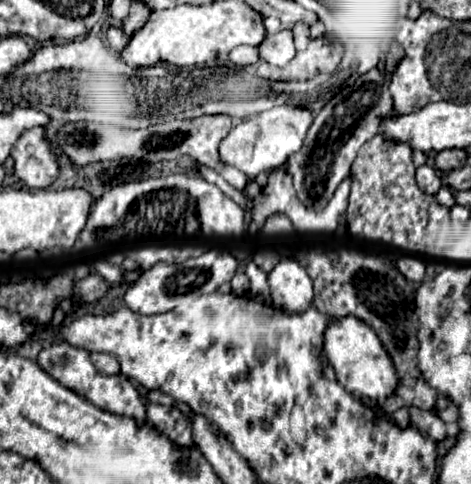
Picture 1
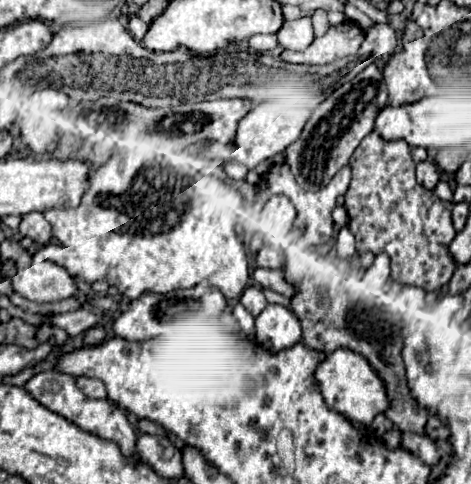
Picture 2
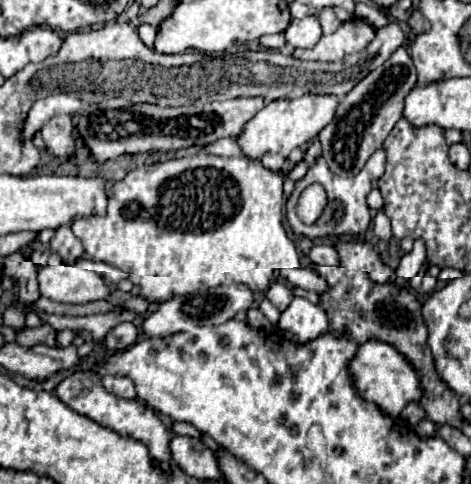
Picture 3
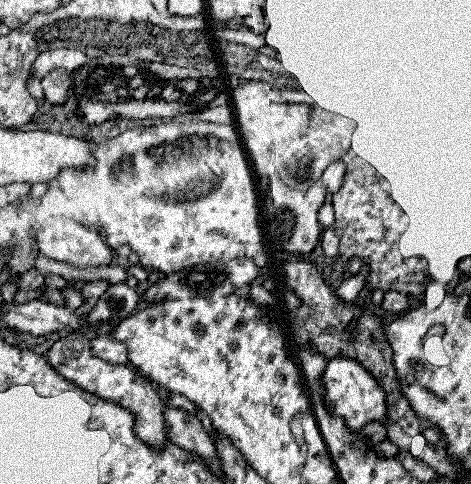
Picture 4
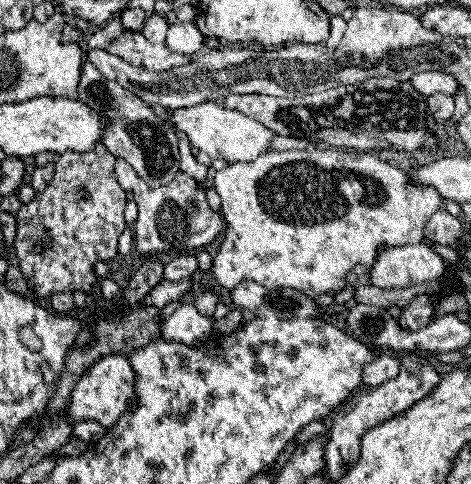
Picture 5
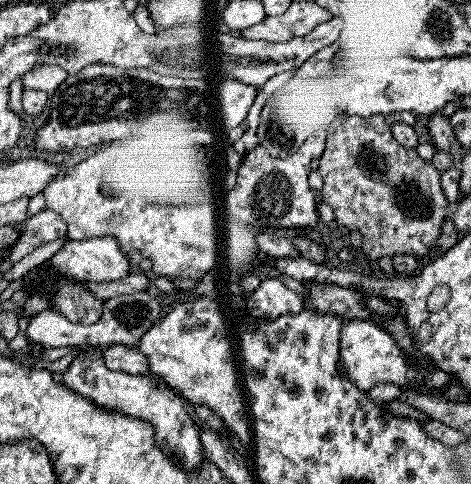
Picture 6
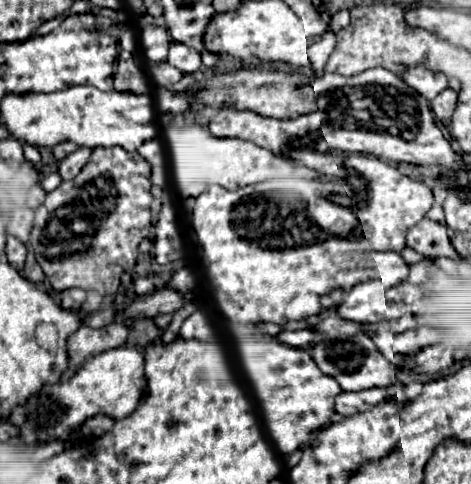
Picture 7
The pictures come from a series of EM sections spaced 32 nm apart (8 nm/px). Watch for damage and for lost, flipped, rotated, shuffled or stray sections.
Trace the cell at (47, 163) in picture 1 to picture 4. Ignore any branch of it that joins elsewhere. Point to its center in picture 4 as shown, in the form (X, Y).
(55, 87)

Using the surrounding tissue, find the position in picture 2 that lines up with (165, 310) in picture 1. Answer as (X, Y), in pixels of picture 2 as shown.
(152, 336)

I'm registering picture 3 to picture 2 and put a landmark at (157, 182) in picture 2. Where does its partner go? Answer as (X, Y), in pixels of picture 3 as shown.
(185, 192)

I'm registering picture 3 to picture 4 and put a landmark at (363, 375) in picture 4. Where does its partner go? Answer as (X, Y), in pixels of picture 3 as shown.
(399, 357)

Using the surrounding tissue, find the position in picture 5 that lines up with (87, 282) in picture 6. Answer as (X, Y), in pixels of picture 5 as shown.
(409, 289)

